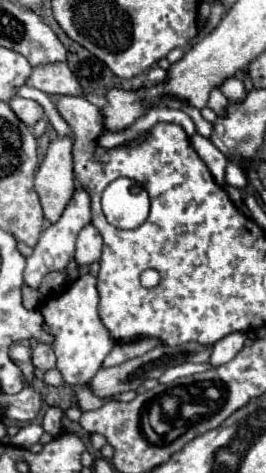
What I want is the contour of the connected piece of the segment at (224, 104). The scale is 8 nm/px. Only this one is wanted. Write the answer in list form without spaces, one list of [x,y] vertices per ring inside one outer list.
[[[212,88],[208,98],[208,108],[212,108],[218,116],[226,116],[228,106],[230,106],[230,100],[220,92],[220,88]]]

